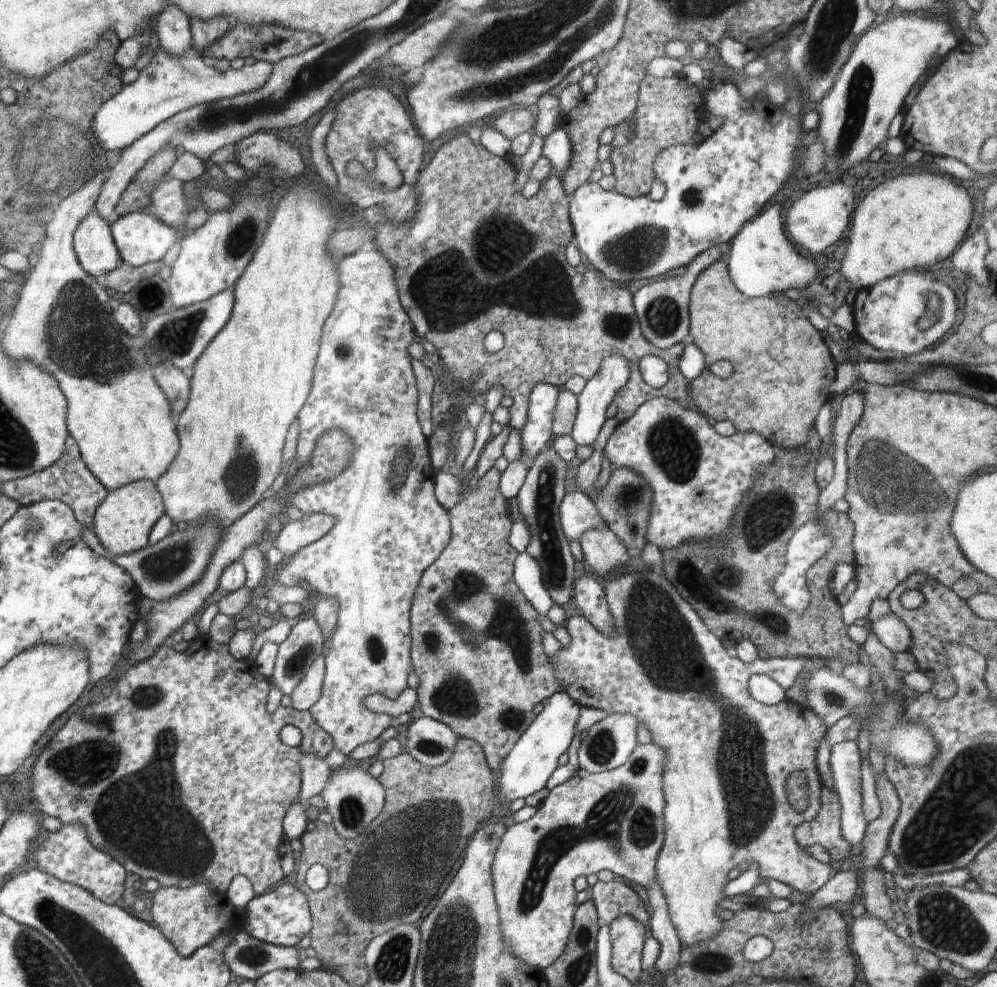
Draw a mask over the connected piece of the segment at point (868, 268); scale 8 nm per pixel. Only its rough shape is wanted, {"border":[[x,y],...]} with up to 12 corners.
{"border":[[949,176],[886,179],[852,215],[860,292],[950,258],[976,221]]}

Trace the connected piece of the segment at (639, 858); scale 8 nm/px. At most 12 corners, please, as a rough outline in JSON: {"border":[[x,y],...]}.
{"border":[[663,749],[580,770],[505,830],[491,876],[501,938],[546,970],[573,883],[655,880]]}

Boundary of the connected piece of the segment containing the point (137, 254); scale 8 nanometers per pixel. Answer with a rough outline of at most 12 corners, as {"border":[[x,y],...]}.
{"border":[[150,212],[111,224],[125,264],[140,267],[171,257],[174,227]]}

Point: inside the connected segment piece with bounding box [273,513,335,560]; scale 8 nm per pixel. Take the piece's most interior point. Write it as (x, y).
(296, 535)

